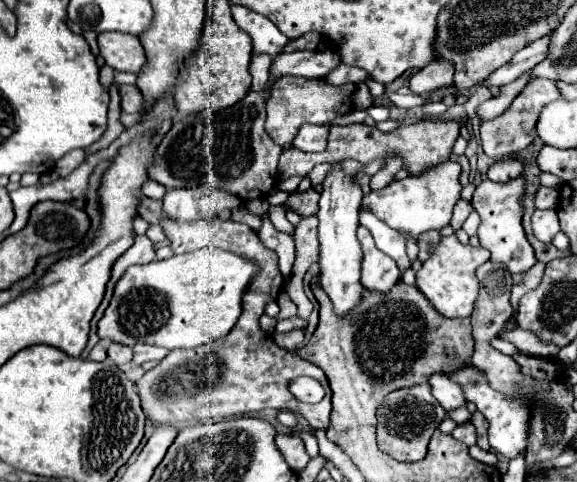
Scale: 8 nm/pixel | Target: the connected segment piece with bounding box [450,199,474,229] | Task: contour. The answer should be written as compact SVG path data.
M460 199L460 201L456 203L456 207L454 207L454 217L452 217L450 225L452 225L454 229L460 229L460 227L462 227L462 223L466 221L466 217L468 217L472 211L474 211L474 209L470 207L470 203Z

